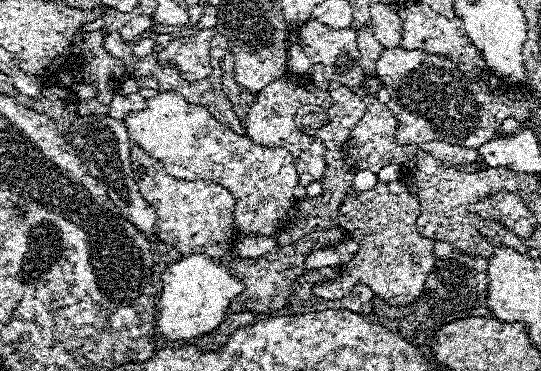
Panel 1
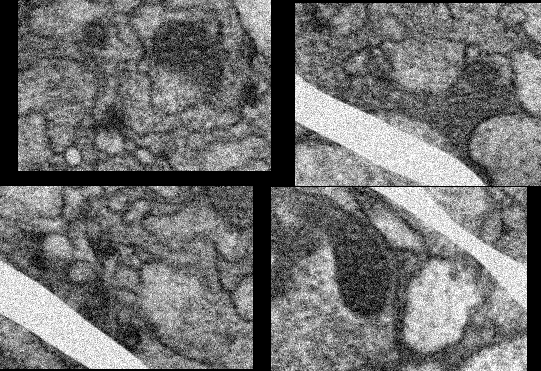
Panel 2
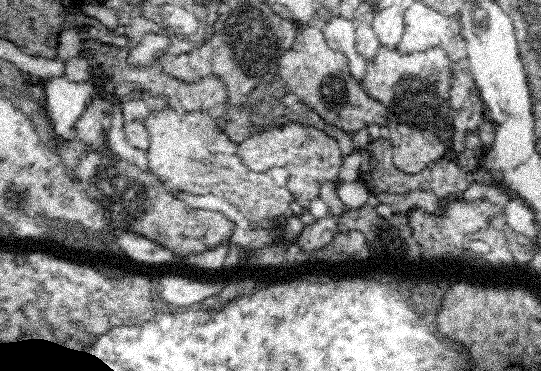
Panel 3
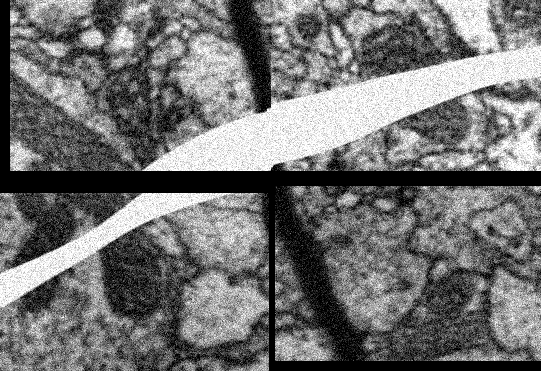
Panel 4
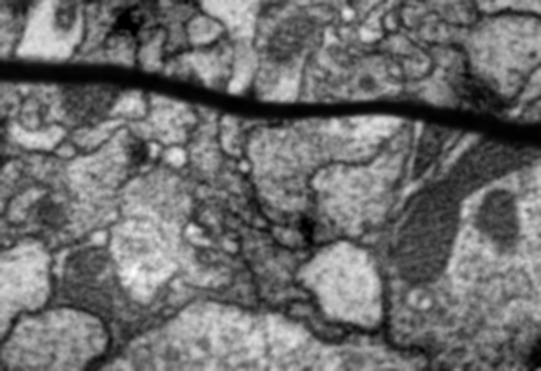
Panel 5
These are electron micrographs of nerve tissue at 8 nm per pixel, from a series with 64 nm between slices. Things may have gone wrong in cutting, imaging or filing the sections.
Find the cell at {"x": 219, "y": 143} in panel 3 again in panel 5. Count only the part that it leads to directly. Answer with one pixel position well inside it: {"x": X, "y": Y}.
{"x": 280, "y": 161}

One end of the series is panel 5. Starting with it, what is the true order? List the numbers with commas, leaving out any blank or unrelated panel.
5, 1, 4, 2, 3

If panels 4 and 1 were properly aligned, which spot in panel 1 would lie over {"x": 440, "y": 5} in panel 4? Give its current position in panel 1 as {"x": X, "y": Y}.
{"x": 474, "y": 40}

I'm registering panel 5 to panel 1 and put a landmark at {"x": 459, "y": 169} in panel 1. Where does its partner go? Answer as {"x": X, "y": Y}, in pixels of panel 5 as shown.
{"x": 83, "y": 153}

